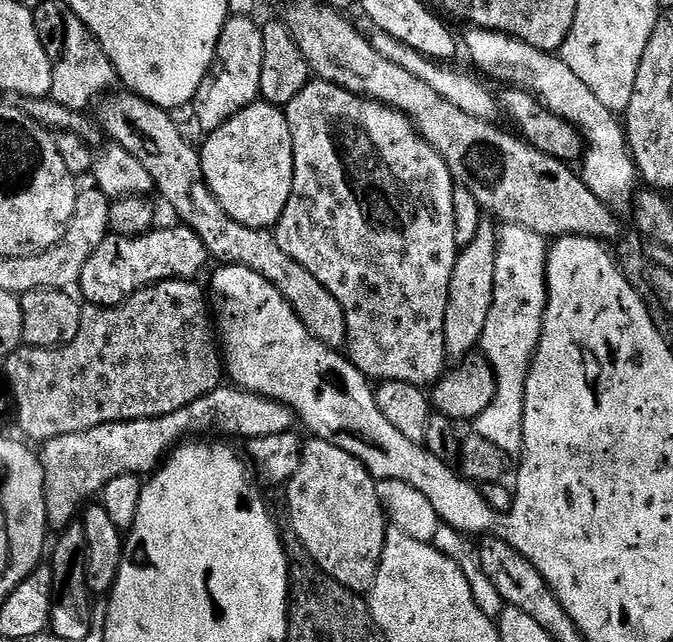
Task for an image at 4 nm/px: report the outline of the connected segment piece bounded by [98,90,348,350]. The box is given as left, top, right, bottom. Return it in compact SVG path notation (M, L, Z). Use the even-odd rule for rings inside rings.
M116 90L99 101L100 116L98 123L103 135L113 144L121 144L146 170L150 170L150 178L154 182L155 191L176 211L181 225L198 234L206 246L209 257L221 265L237 264L254 270L254 274L262 274L290 302L294 314L310 330L314 338L318 338L328 348L343 349L348 343L348 327L346 314L342 306L338 306L338 298L306 270L282 246L278 246L275 235L271 231L259 228L247 228L242 222L234 222L226 210L214 198L210 186L202 174L202 162L197 145L191 144L180 133L180 128L171 120L169 113L148 100L143 100L135 92Z

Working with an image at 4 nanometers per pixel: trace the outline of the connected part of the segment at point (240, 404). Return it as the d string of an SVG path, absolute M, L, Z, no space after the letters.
M221 386L190 402L190 406L174 410L174 414L145 420L123 420L94 426L78 434L62 434L47 441L41 447L44 449L39 449L38 452L44 471L44 494L49 525L57 530L67 528L77 519L81 509L93 498L99 497L114 478L143 477L144 472L155 473L173 449L189 438L203 437L200 435L211 428L216 432L225 432L228 436L241 436L241 441L247 442L254 438L266 438L273 434L293 431L297 420L292 408L282 402L245 388Z

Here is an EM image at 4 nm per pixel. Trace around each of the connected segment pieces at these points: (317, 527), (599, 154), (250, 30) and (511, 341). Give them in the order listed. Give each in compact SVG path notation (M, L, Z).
M312 438L304 445L304 453L298 462L294 478L286 485L288 491L288 512L292 515L292 528L295 539L300 541L308 554L308 559L316 563L323 572L343 588L357 594L367 593L378 574L382 562L382 550L390 524L385 517L384 508L380 505L377 481L346 450L334 446L329 440Z
M485 28L468 30L462 36L462 44L468 47L469 58L482 71L500 80L508 80L504 82L522 82L523 87L543 100L549 110L573 124L586 145L582 157L582 179L586 186L590 186L592 193L617 214L624 214L627 208L629 211L633 207L638 191L638 173L632 153L628 151L625 125L616 121L619 120L617 113L598 102L594 90L590 90L590 86L586 86L586 82L582 82L582 78L578 78L559 55L538 50L516 36Z
M229 15L228 21L224 23L214 62L206 78L202 78L202 86L198 86L198 94L190 105L190 111L200 123L201 133L218 130L230 118L234 118L234 114L260 100L264 29L254 21L252 16Z
M503 225L499 229L498 254L494 270L494 302L486 318L486 330L479 351L494 366L496 397L474 422L475 435L486 438L498 450L516 458L524 451L524 399L526 378L542 338L544 315L548 305L549 241L526 230L526 226Z

